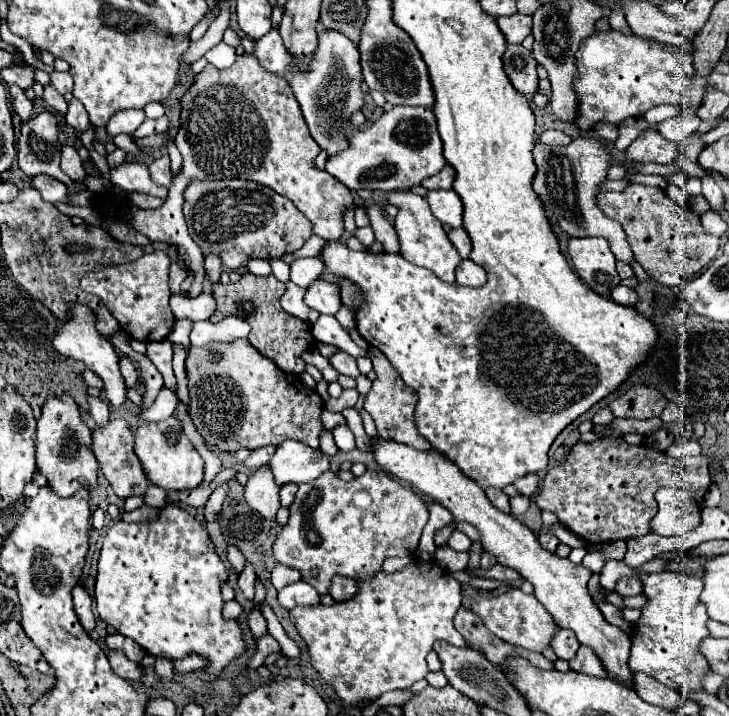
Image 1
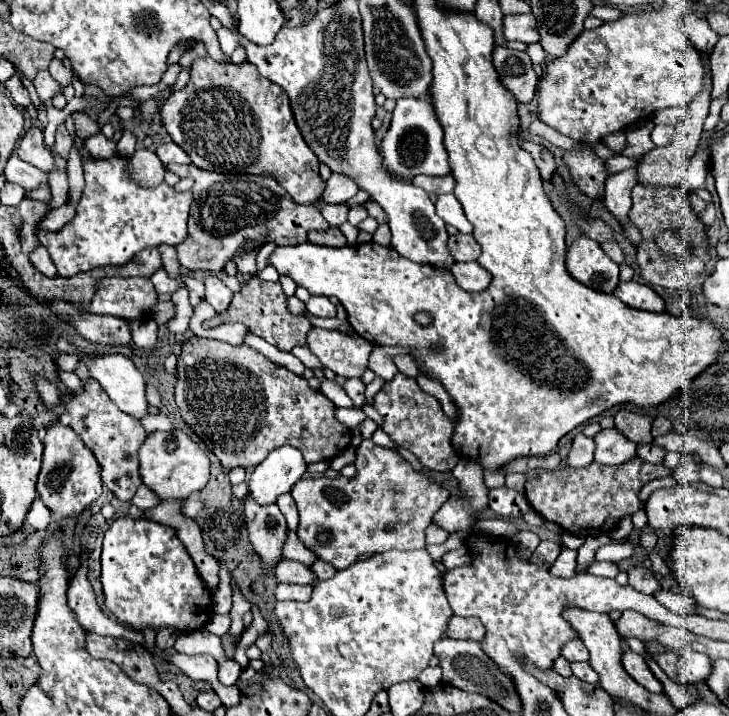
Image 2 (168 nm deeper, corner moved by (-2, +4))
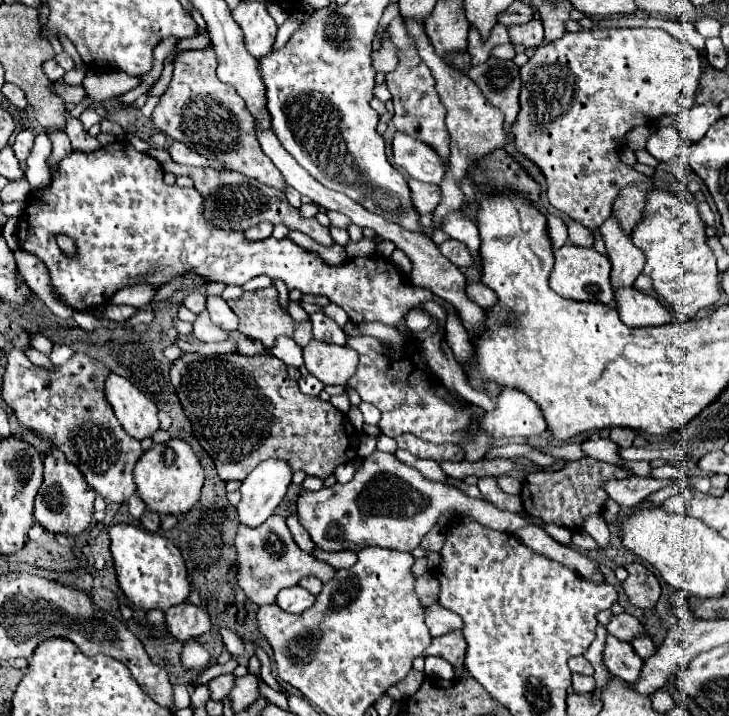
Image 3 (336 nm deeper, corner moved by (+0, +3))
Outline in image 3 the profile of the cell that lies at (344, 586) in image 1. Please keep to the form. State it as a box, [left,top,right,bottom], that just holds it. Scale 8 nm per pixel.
[236,515,336,605]

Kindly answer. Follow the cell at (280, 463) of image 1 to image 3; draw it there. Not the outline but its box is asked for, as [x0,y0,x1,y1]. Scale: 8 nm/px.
[236,459,292,527]

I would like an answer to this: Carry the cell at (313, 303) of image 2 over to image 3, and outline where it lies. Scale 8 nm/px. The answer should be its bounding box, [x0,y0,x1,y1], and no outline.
[310,313,348,345]

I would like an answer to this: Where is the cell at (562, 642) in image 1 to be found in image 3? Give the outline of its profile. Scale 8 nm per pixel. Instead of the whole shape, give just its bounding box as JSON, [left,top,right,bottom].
[568,657,594,675]

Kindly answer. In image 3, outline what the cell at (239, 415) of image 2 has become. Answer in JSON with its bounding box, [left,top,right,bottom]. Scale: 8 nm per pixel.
[170,353,358,481]

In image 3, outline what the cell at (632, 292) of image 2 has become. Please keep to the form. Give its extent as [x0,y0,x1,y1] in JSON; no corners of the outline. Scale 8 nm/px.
[616,287,672,327]

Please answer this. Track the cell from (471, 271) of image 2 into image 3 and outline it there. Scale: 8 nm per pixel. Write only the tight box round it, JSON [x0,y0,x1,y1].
[466,283,498,311]

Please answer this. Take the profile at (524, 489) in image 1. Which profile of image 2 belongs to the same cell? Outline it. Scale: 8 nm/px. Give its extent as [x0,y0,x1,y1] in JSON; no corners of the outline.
[506,474,526,492]

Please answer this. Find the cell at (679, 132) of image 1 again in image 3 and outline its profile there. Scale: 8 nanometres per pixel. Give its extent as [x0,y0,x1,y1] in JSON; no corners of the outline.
[646,127,680,163]

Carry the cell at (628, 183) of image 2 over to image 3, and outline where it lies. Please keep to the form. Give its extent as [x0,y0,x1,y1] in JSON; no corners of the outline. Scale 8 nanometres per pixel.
[600,219,644,291]

